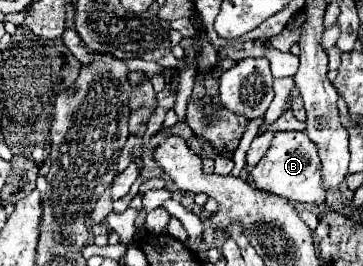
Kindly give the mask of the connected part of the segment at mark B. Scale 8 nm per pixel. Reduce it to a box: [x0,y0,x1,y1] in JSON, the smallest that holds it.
[252,132,326,218]

